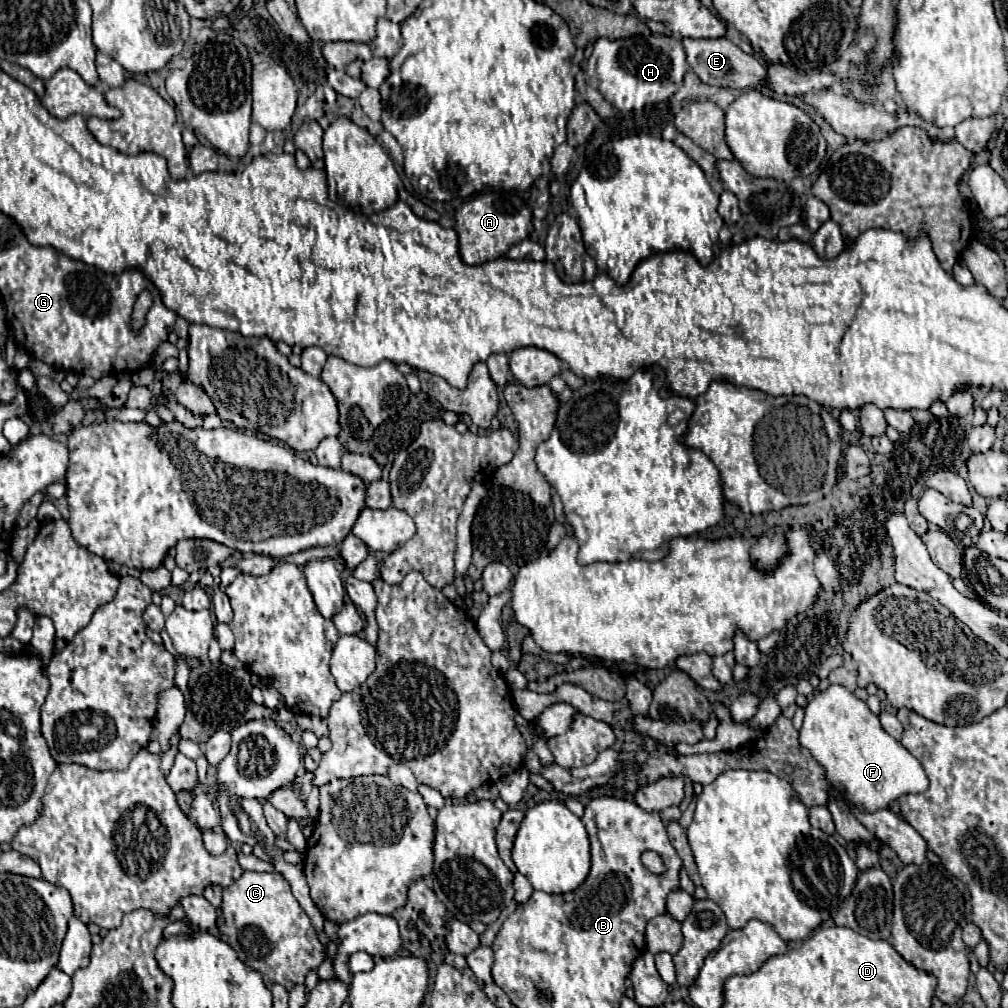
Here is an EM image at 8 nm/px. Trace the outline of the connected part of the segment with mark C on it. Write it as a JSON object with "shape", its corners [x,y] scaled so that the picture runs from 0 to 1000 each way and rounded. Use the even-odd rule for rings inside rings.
{"shape":[[[241,865],[237,873],[221,883],[221,897],[219,897],[219,919],[217,927],[223,935],[235,944],[235,950],[249,962],[255,962],[261,968],[263,978],[279,976],[283,982],[301,976],[307,962],[314,962],[320,954],[322,938],[316,933],[314,923],[311,921],[307,909],[293,893],[287,875],[277,865]]]}

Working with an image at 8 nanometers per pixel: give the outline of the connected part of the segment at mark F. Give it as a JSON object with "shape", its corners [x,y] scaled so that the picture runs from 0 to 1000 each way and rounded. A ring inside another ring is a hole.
{"shape":[[[824,679],[820,685],[807,688],[807,694],[799,700],[793,736],[820,764],[822,774],[834,782],[838,792],[850,798],[850,802],[868,806],[870,802],[880,802],[896,788],[918,786],[922,780],[912,754],[896,742],[896,738],[884,732],[862,700],[838,681]]]}

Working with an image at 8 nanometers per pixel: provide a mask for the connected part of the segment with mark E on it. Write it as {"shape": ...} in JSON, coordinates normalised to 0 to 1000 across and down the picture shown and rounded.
{"shape":[[[678,38],[682,62],[686,69],[695,77],[695,81],[705,85],[719,85],[719,87],[743,87],[743,85],[759,85],[759,67],[735,48],[731,48],[723,38]]]}

